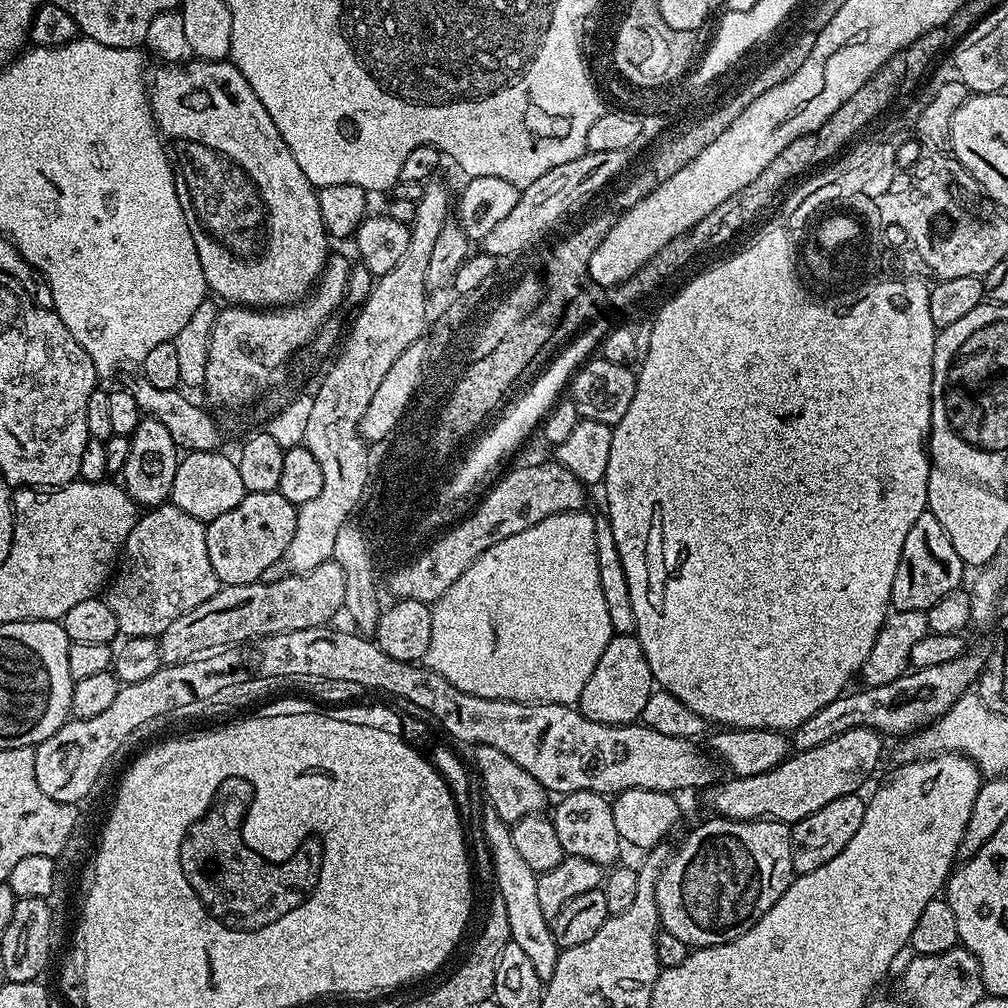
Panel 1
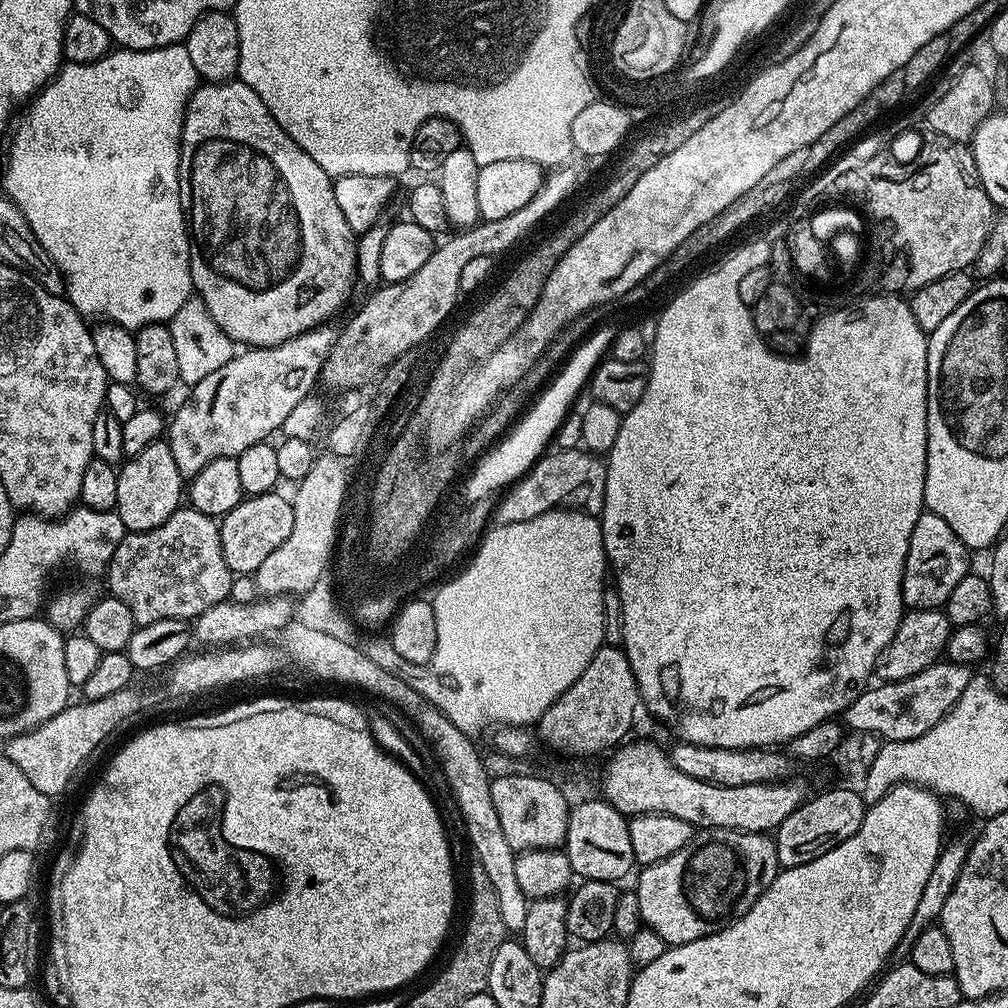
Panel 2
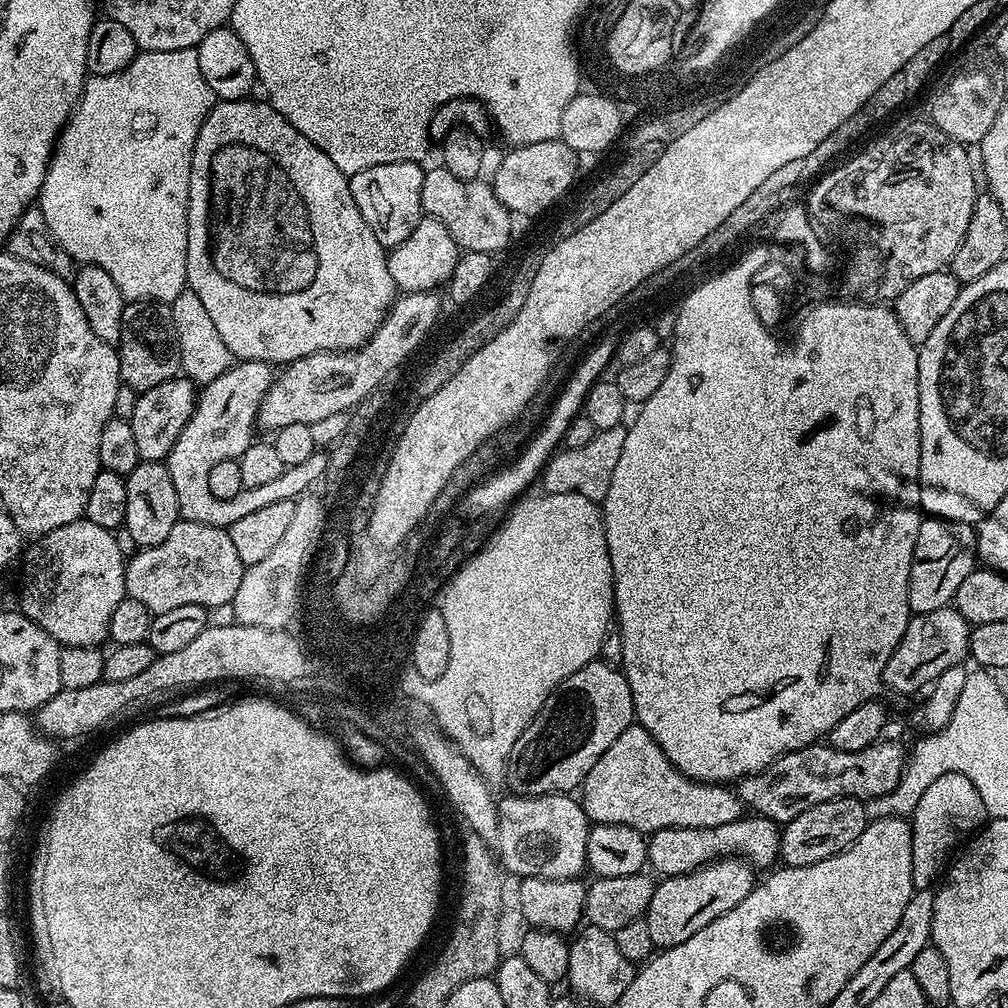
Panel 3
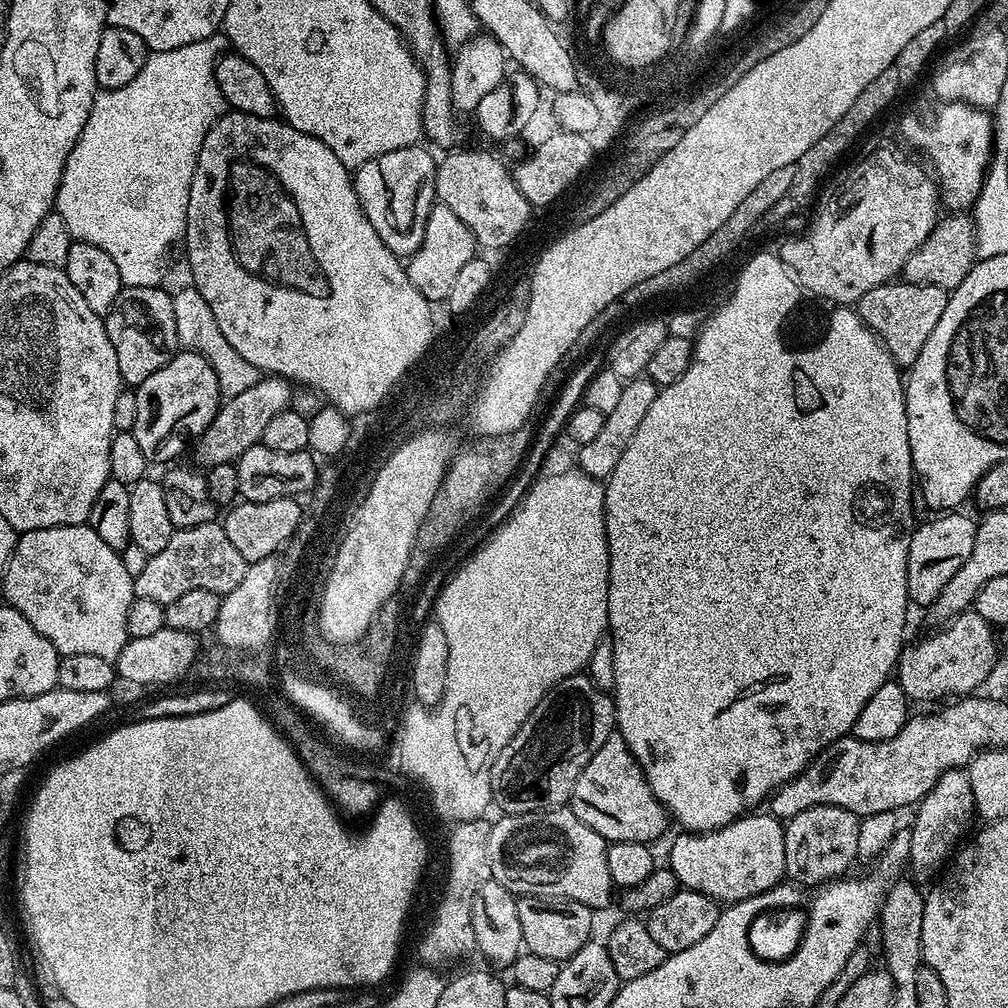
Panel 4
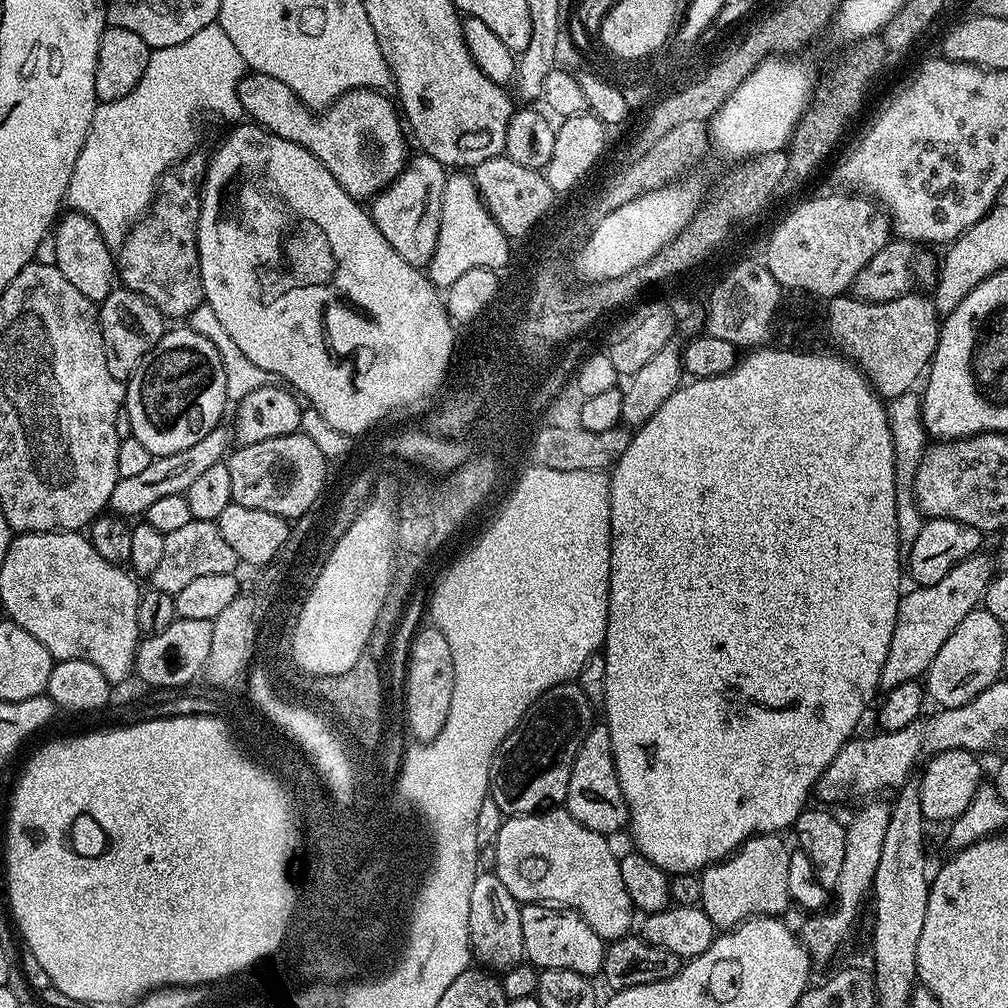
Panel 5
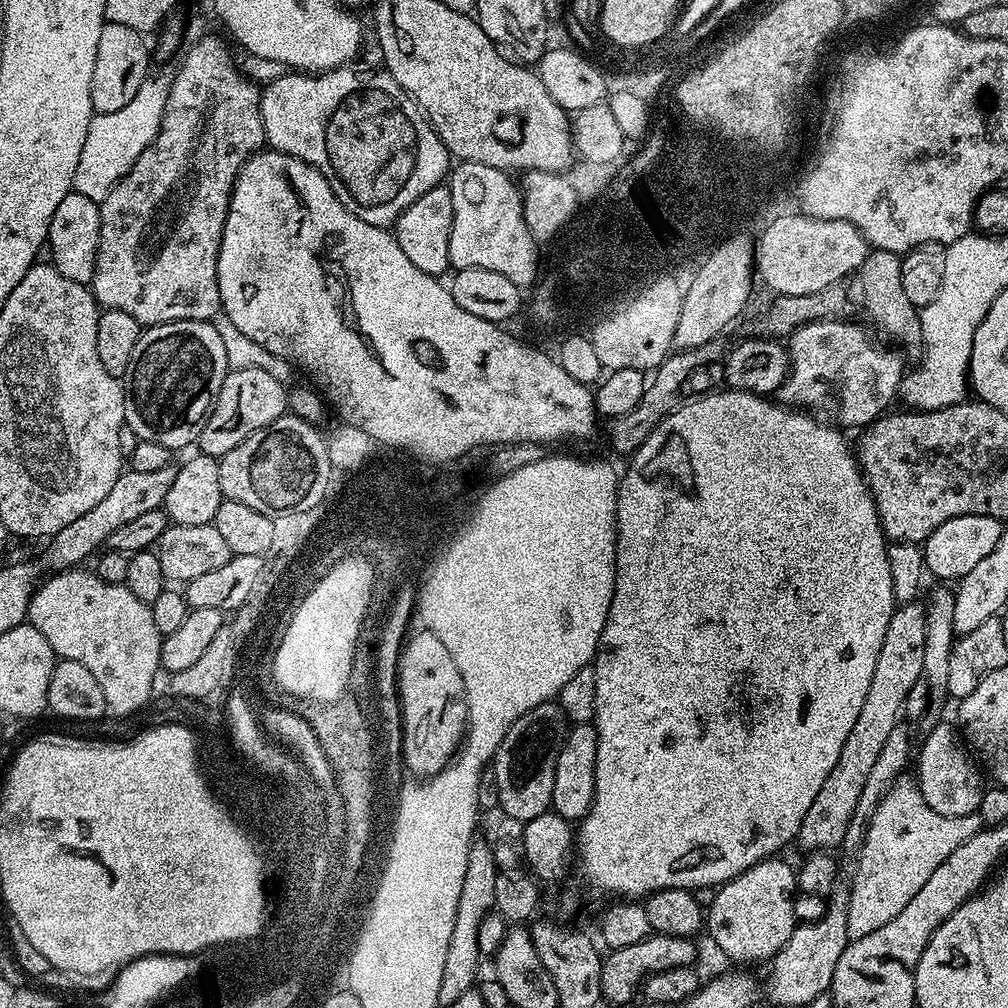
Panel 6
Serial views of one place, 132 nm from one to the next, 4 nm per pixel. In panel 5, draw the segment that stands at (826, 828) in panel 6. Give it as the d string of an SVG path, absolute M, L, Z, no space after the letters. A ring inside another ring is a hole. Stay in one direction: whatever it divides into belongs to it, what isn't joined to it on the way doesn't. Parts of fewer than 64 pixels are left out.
M981 550L967 556L942 582L934 586L913 587L913 592L905 591L900 597L898 618L894 622L894 638L890 638L890 654L886 654L886 666L882 666L880 687L887 690L902 686L902 682L919 681L927 673L930 662L934 662L938 650L946 643L946 638L958 630L958 622L966 618L983 601L986 590L994 575L993 557Z

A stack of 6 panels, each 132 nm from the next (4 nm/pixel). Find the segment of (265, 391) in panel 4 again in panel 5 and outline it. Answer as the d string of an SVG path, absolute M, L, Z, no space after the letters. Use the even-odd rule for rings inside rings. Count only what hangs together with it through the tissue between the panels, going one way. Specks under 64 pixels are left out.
M221 422L214 430L210 430L210 434L206 434L206 438L194 442L194 446L189 446L187 450L178 450L178 454L170 454L169 456L155 457L145 471L139 472L131 478L117 480L108 508L117 516L125 518L143 517L144 511L150 506L154 506L154 502L158 502L158 498L167 498L170 494L184 495L190 485L208 467L221 463L229 455L233 444L233 429L229 425L227 428L227 423Z

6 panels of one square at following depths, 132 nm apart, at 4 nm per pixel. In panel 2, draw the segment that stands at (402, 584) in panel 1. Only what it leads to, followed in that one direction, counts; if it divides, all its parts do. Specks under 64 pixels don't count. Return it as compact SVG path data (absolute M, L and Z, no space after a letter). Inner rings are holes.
M580 448L549 451L500 497L494 513L495 523L526 522L538 518L538 514L546 514L561 506L599 514L604 508L607 469L607 463L595 452Z

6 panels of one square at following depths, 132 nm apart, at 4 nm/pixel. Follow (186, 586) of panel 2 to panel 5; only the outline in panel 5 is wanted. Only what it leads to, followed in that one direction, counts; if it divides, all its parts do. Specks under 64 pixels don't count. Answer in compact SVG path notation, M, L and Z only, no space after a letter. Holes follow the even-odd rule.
M194 520L186 522L178 530L164 536L162 559L154 574L150 577L151 587L162 590L166 594L176 596L190 582L205 574L233 574L237 571L240 559L234 549L222 538L222 530L214 520Z

